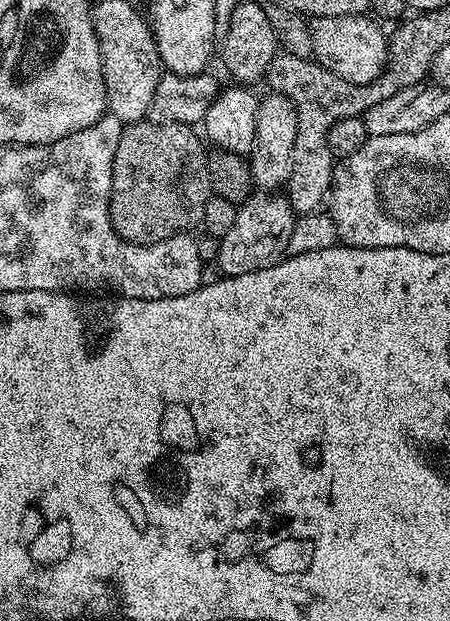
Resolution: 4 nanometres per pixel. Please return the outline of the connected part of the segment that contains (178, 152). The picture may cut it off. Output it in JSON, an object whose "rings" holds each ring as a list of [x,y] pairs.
{"rings":[[[143,119],[140,121],[136,121],[130,124],[127,124],[125,128],[123,128],[122,134],[120,135],[120,143],[116,147],[116,159],[112,163],[112,191],[110,192],[110,218],[112,219],[112,223],[114,224],[114,230],[121,235],[125,241],[131,241],[134,245],[151,245],[152,243],[160,243],[164,239],[168,239],[172,235],[176,235],[177,233],[185,233],[187,231],[193,230],[193,225],[196,227],[201,226],[203,224],[203,217],[205,215],[205,205],[208,203],[210,197],[212,196],[210,191],[210,180],[208,179],[208,163],[206,162],[206,155],[208,152],[207,146],[204,144],[203,138],[201,136],[198,137],[194,134],[195,130],[191,128],[189,125],[177,125],[176,123],[156,123],[155,121],[151,121],[149,119]]]}

